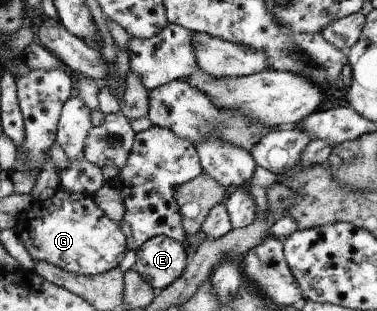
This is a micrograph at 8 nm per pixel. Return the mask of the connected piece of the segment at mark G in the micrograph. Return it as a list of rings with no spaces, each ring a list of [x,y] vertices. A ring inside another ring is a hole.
[[[58,188],[53,198],[35,200],[29,210],[25,211],[20,226],[16,229],[18,237],[32,259],[46,260],[70,273],[85,270],[87,276],[95,276],[119,266],[127,250],[126,236],[120,225],[113,222],[94,201],[94,197],[74,193]]]

